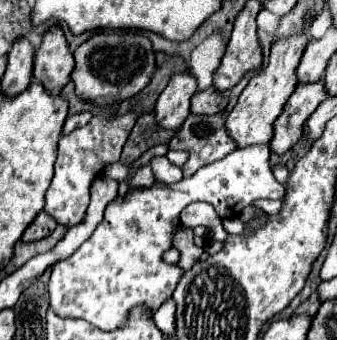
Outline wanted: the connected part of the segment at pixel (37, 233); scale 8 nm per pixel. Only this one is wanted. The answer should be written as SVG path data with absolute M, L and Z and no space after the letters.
M41 211L41 213L35 217L35 221L25 229L25 233L23 233L21 239L23 239L23 241L43 239L43 237L47 237L55 227L57 227L57 223L53 221L53 217L47 217L45 211Z

